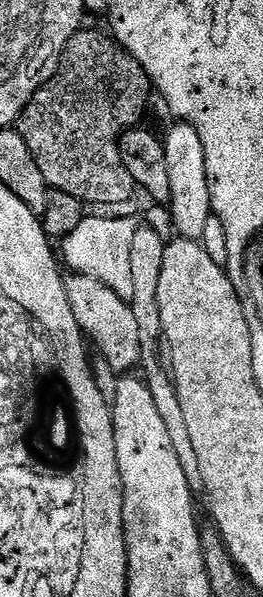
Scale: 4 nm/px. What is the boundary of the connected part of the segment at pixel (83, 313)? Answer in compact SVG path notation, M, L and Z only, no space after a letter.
M69 274L64 284L70 309L74 309L80 330L90 340L91 346L97 347L98 355L105 358L117 373L135 372L140 365L140 346L131 302L118 297L118 293L111 291L105 283L89 275Z

